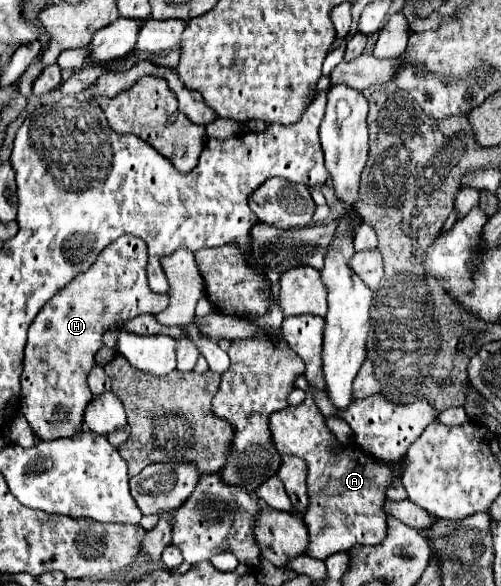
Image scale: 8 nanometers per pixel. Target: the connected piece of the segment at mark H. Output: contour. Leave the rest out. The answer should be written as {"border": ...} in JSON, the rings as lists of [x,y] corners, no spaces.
{"border":[[[121,236],[99,254],[97,262],[87,272],[79,274],[67,288],[63,288],[57,296],[53,296],[33,320],[29,340],[25,346],[25,370],[21,376],[21,406],[25,420],[29,422],[33,434],[39,440],[75,436],[75,432],[79,432],[79,428],[83,426],[85,408],[93,400],[93,394],[87,388],[87,374],[95,364],[95,352],[103,346],[101,338],[105,330],[113,328],[117,322],[135,318],[139,314],[157,314],[167,306],[169,296],[153,294],[147,286],[145,272],[135,270],[145,266],[147,266],[145,242],[135,236]]]}

